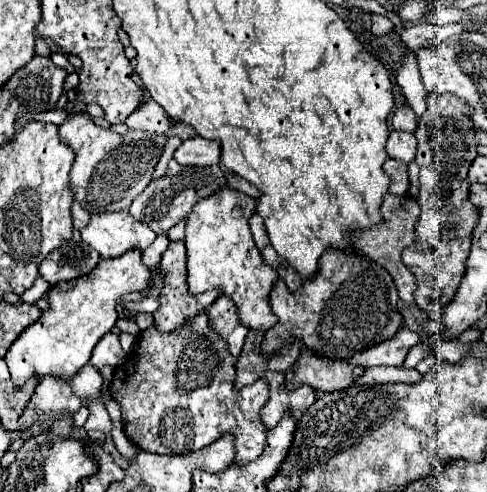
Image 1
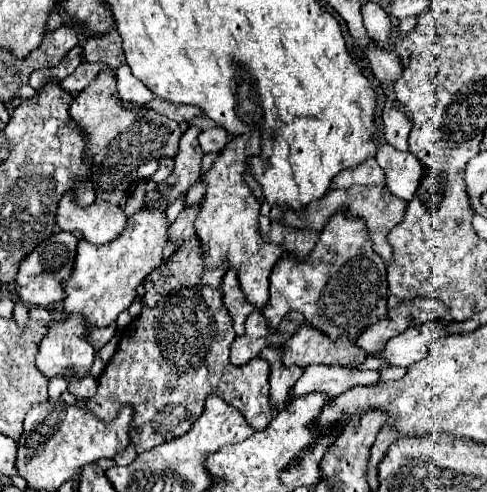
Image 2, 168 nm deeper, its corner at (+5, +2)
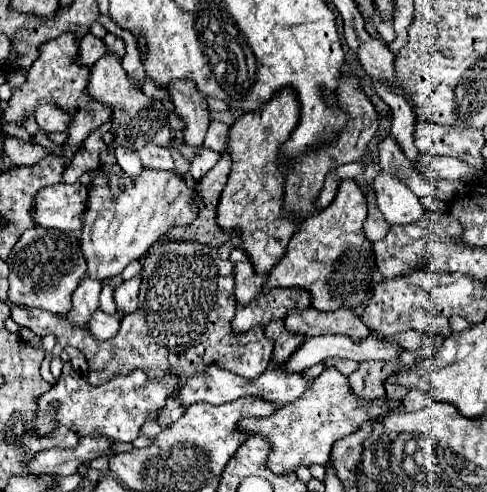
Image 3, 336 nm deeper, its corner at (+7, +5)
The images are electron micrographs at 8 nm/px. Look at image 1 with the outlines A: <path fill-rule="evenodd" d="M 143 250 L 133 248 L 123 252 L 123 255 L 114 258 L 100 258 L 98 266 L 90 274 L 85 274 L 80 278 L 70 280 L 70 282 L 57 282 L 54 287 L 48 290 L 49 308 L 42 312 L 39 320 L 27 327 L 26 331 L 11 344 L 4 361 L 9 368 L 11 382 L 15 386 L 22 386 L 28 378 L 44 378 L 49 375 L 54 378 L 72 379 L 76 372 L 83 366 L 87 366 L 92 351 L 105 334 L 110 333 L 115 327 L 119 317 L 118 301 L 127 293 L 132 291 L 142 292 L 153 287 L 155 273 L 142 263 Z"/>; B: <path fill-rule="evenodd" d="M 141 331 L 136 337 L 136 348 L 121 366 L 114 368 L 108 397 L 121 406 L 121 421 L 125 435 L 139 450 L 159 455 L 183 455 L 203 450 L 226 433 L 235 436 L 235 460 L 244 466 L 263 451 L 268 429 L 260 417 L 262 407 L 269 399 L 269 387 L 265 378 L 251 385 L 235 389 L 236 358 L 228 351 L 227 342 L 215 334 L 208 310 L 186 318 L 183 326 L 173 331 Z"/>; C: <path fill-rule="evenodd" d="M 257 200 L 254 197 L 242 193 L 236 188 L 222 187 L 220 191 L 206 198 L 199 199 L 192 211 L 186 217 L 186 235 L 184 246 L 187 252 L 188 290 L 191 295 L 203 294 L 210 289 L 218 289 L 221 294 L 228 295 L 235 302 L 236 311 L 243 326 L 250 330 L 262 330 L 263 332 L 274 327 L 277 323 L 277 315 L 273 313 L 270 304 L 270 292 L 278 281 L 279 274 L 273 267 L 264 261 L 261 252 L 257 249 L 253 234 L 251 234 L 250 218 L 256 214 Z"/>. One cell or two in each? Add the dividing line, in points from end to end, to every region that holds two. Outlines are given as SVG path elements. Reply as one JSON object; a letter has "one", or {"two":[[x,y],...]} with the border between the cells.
{"A":"one","B":"one","C":"one"}

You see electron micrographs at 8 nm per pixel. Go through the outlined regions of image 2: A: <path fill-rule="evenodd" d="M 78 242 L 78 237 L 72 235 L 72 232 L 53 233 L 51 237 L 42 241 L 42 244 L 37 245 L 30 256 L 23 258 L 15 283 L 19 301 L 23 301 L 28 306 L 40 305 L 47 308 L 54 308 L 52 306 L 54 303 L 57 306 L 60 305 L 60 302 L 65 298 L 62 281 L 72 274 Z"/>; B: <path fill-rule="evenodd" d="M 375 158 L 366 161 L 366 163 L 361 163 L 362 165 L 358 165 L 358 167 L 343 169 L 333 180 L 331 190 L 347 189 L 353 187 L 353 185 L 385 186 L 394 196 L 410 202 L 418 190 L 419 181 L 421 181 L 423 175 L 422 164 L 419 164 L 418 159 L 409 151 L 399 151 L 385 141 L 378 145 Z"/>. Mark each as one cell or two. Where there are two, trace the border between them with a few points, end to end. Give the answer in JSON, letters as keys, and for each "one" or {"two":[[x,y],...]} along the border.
{"A":"one","B":{"two":[[376,159],[377,164],[384,172],[385,185]]}}

